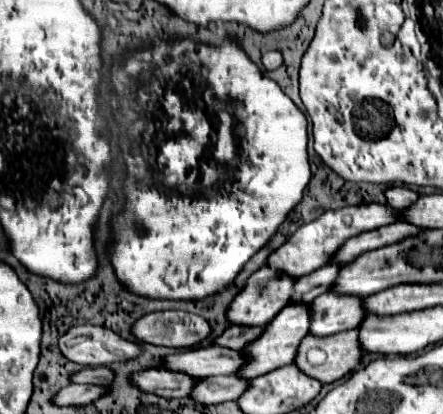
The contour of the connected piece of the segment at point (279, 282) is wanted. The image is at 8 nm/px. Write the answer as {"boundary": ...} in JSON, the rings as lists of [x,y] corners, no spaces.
{"boundary":[[[263,266],[247,278],[243,290],[233,298],[227,308],[227,320],[237,326],[265,326],[287,306],[291,282],[291,276]]]}

